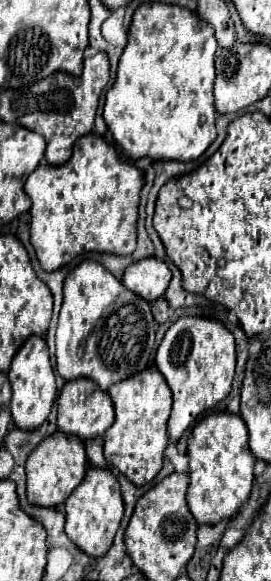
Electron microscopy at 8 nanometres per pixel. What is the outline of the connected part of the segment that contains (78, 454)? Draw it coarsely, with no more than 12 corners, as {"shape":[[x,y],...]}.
{"shape":[[54,432],[26,460],[28,502],[64,504],[86,474],[82,440]]}

